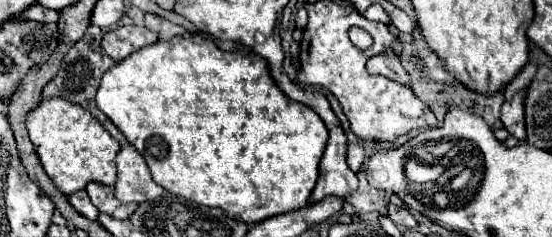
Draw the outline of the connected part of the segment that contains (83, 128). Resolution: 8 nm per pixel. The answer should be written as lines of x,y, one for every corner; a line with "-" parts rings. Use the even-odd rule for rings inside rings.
61,97
41,99
41,103
27,115
27,129
45,173
61,193
71,195
77,189
85,189
89,181
115,185
115,157
119,143
81,105
73,105

